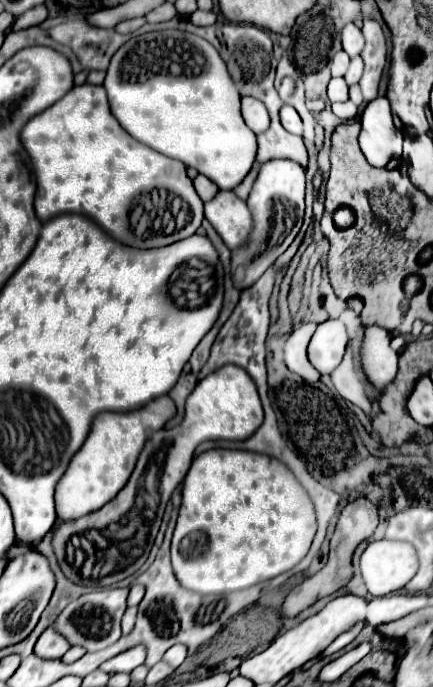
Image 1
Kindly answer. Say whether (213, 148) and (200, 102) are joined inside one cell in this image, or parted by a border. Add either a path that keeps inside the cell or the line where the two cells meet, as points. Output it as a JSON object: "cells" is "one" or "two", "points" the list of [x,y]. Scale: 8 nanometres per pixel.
{"cells":"one","points":[[210,125]]}

